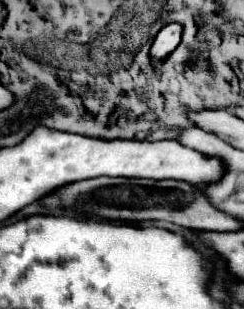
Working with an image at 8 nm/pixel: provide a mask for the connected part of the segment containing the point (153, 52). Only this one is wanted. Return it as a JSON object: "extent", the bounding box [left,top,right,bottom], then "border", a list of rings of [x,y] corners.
{"extent":[150,22,182,60],"border":[[[172,22],[172,24],[166,24],[154,38],[154,44],[150,48],[150,56],[154,60],[162,60],[166,58],[178,44],[180,44],[180,38],[182,38],[182,24],[178,22]]]}

